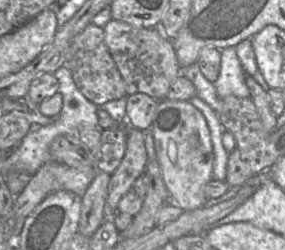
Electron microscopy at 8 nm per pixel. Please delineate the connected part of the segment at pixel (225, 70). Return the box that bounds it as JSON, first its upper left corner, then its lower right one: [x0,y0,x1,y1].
[213,47,250,99]

